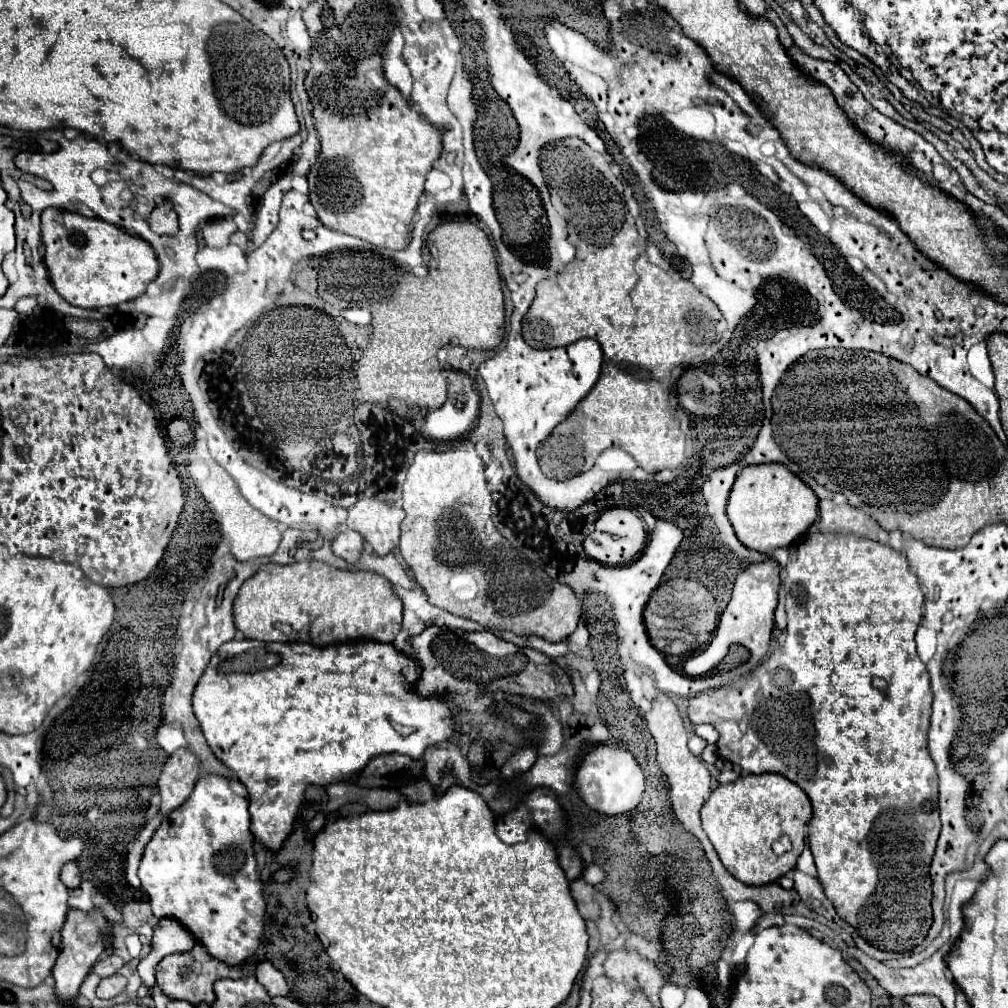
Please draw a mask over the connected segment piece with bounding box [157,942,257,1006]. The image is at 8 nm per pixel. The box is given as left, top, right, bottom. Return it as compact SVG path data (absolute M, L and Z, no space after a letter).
M197 942L191 952L173 954L173 956L163 958L163 962L159 962L159 966L157 966L157 986L169 998L187 1000L195 1006L199 1002L209 1002L211 1004L215 1000L215 992L213 992L213 982L215 980L219 980L219 978L241 978L241 976L253 974L255 968L257 968L255 960L251 960L245 966L227 966L225 962L219 962L219 960L211 958L207 954L207 950L203 950L203 946Z

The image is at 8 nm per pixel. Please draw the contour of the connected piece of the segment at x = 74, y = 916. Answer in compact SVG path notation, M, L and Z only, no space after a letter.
M69 910L65 926L61 930L61 952L57 956L53 978L55 978L55 992L63 1002L71 1002L71 998L77 996L81 982L91 972L93 964L99 960L99 954L105 950L105 944L85 946L77 942L75 938L75 924L81 918L91 916L99 926L109 926L105 920L105 914L101 910L81 912L81 910Z

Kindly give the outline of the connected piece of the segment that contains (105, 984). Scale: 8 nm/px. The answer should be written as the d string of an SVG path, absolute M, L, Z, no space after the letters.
M115 974L115 976L109 976L109 978L103 978L97 986L97 996L99 998L113 998L117 994L121 994L127 986L127 980L121 976L121 974Z

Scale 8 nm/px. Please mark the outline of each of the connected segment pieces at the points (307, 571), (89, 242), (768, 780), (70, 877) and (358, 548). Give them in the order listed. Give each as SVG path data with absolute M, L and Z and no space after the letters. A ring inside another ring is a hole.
M307 560L307 562L295 562L295 564L265 564L263 568L259 568L259 572L255 576L251 576L243 590L239 590L239 598L235 598L235 624L237 628L245 634L245 638L255 638L261 642L295 642L297 638L301 642L311 642L313 646L331 646L331 644L341 644L341 642L355 642L355 640L377 640L377 642L393 642L399 628L401 628L401 612L403 612L403 602L399 600L399 596L395 594L391 582L387 582L387 578L383 578L381 574L373 574L373 572L359 572L359 570L339 570L333 568L325 562L319 560Z
M47 208L41 214L41 236L51 282L73 306L95 310L101 306L117 306L145 294L147 284L157 278L159 262L153 248L143 238L99 218Z
M743 774L739 776L735 782L729 784L721 784L711 792L711 798L703 804L701 808L701 824L703 830L707 834L707 838L711 840L715 852L719 854L723 866L743 884L751 884L751 886L763 886L769 882L779 880L781 876L785 876L789 870L795 868L795 862L799 858L799 854L805 848L805 826L811 820L811 802L807 798L807 794L789 778L781 776L781 774ZM787 834L791 838L793 848L783 854L783 856L775 856L771 844L781 836Z
M67 862L63 868L61 868L61 880L67 888L77 888L81 884L81 870L77 868L77 862Z
M355 530L339 532L333 540L333 552L347 564L355 564L363 552L363 536Z

